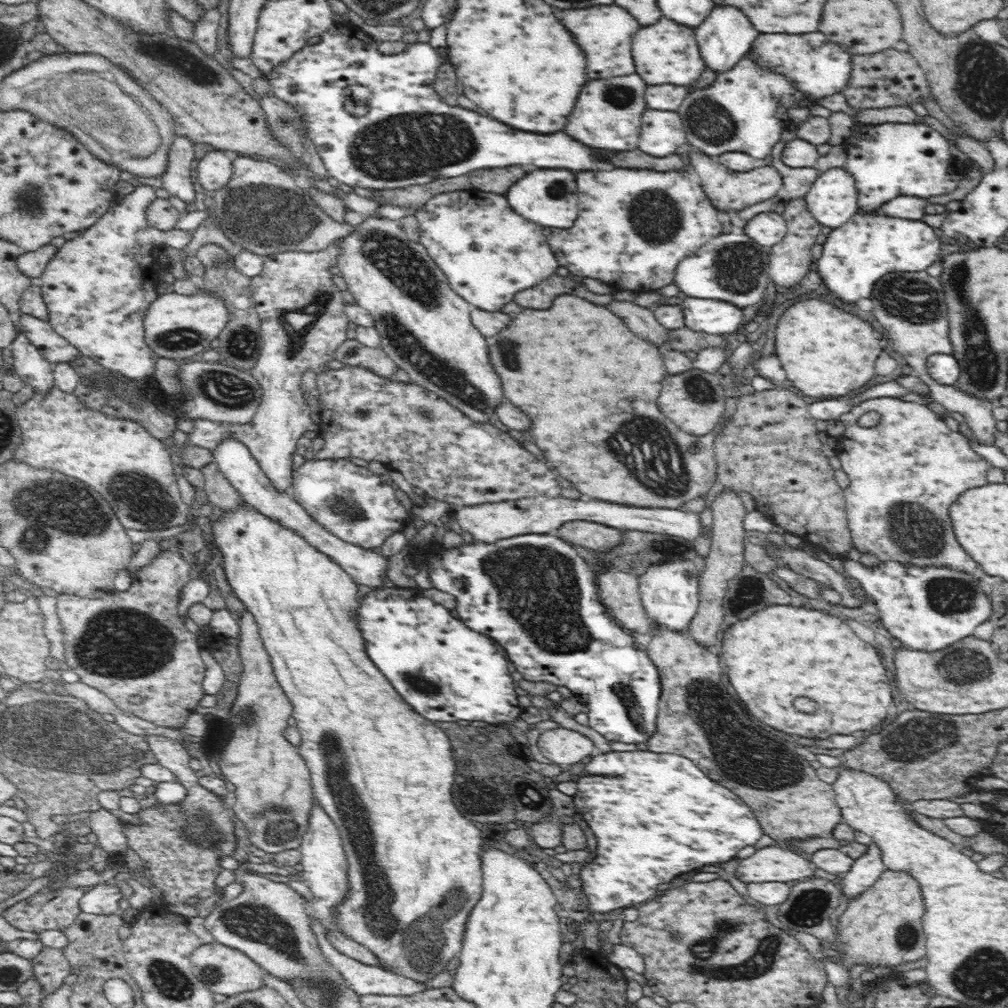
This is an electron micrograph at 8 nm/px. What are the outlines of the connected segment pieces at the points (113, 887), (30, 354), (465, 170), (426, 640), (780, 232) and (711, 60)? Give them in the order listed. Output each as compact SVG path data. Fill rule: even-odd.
M114 880L98 884L88 890L80 900L80 910L94 915L117 915L120 912L119 902L122 892Z
M17 322L15 329L17 333L15 339L10 344L10 348L14 357L16 373L22 377L26 384L30 384L34 391L48 394L48 391L55 384L51 363L30 342L30 339L22 332Z
M334 23L330 30L324 30L324 34L320 34L318 43L304 45L297 54L282 65L276 66L267 76L271 94L300 111L300 117L306 125L306 136L314 143L316 152L320 154L335 184L362 193L428 184L442 178L468 175L478 168L502 168L516 164L532 164L538 168L564 168L572 172L602 168L598 152L590 146L576 142L568 134L528 134L522 130L512 130L502 122L490 120L466 108L458 106L458 110L454 110L454 106L442 104L436 88L436 72L447 62L447 58L443 60L428 43L418 41L408 44L404 52L390 56L378 52L377 44L370 35L351 23ZM351 84L364 84L374 92L373 106L361 117L350 115L344 109L345 99L342 92Z
M397 586L372 590L361 598L356 621L372 662L384 672L402 699L424 718L440 722L470 720L494 725L512 724L520 718L524 708L518 703L517 684L508 670L502 650L494 646L484 634L468 630L464 622L450 615L449 609L427 598L420 590Z
M776 213L756 214L742 232L746 233L757 245L769 246L778 244L787 234L787 224L783 215Z
M716 6L708 18L695 28L695 37L700 46L700 55L706 60L709 69L725 73L733 68L744 55L747 54L758 38L758 30L752 26L752 22L746 18L744 12L732 6Z

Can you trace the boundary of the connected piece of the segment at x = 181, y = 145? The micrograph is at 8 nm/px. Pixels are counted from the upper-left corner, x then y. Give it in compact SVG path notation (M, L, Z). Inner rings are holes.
M177 136L168 151L168 166L161 176L163 188L172 197L182 200L182 205L193 208L196 201L192 181L192 160L197 159L194 152L195 142L185 136Z

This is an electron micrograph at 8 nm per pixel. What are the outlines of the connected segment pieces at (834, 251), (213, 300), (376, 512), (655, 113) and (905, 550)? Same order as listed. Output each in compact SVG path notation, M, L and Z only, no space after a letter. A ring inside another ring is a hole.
M856 213L842 226L832 229L823 244L822 255L816 259L816 270L824 286L836 294L844 304L854 304L860 298L872 298L874 284L886 277L890 272L920 272L927 270L930 264L938 262L940 244L943 237L939 230L929 226L921 220L906 220L886 215L872 215L872 213Z
M200 289L191 295L176 291L161 294L144 314L144 341L159 357L173 358L177 362L190 361L208 349L209 343L226 328L228 316L230 313L224 301L216 293Z
M308 454L305 464L293 472L292 485L295 501L308 511L314 521L333 536L364 549L377 550L388 537L402 532L408 522L409 513L396 498L396 486L391 482L384 482L367 467L355 466L348 459L315 460Z
M646 110L640 130L640 150L652 156L668 156L686 144L682 118L668 110Z
M893 397L866 400L838 420L846 426L844 434L836 438L836 455L852 484L844 489L843 493L847 527L853 547L860 553L874 554L881 561L896 561L903 565L921 567L950 567L974 574L978 564L956 542L952 522L948 516L948 508L958 500L962 492L989 483L987 472L991 465L970 447L968 438L961 432L952 432L943 418L929 410L927 406L904 402ZM866 412L878 412L880 422L870 428L858 426L860 416ZM858 496L910 496L910 498L858 498Z

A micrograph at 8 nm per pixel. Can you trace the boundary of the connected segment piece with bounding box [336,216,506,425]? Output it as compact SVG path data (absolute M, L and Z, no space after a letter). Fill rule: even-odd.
M366 218L355 230L337 240L340 247L338 268L346 281L347 290L354 296L358 306L373 316L375 329L380 333L384 352L408 373L411 382L446 400L448 405L466 415L474 423L494 425L499 420L495 411L506 402L502 382L490 364L488 338L471 321L471 308L464 298L452 290L446 273L438 267L421 243L408 240L399 221Z

